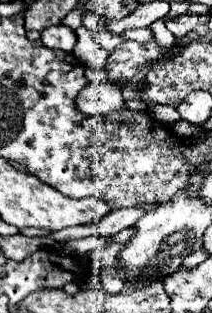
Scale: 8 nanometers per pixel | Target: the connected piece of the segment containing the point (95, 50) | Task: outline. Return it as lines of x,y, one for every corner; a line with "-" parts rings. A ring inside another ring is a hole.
78,27
76,29
76,37
78,37
78,43
76,43
72,53
78,57
78,61
84,63
90,69
104,71
106,69
108,51
102,49
102,45
98,43
96,35
90,29
86,29
86,27

